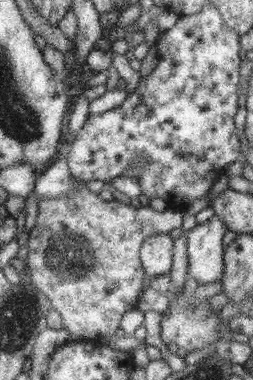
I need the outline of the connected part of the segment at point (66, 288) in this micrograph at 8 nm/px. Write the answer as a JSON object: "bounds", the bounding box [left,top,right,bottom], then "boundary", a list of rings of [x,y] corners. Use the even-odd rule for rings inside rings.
{"bounds":[25,179,183,341],"boundary":[[[74,179],[79,188],[74,193],[69,193],[65,198],[58,199],[41,199],[38,201],[38,215],[34,227],[27,230],[28,242],[25,244],[28,247],[27,255],[27,267],[29,269],[29,278],[34,288],[40,292],[44,297],[48,298],[50,303],[50,309],[55,310],[62,318],[63,330],[66,330],[69,335],[70,341],[76,341],[80,339],[98,339],[101,337],[107,337],[117,334],[119,328],[119,322],[122,315],[129,310],[134,309],[137,306],[137,302],[142,294],[142,276],[144,276],[143,269],[139,262],[139,249],[141,248],[144,238],[151,236],[152,234],[168,234],[170,231],[181,227],[183,212],[172,211],[171,209],[164,209],[163,212],[154,212],[152,208],[143,208],[135,202],[131,204],[123,204],[120,201],[116,202],[114,199],[111,202],[105,202],[101,200],[96,194],[89,192],[85,188],[83,181]]]}

